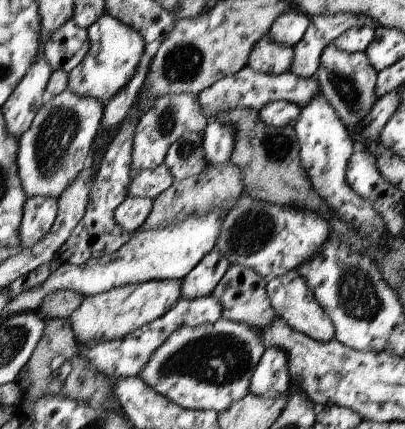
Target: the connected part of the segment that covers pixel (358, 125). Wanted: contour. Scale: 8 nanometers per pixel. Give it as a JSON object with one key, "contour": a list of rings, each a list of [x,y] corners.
{"contour":[[[335,41],[325,45],[319,59],[319,68],[315,78],[319,81],[321,92],[324,94],[326,101],[335,109],[343,124],[346,126],[349,134],[353,133],[356,138],[355,144],[359,139],[367,139],[368,144],[363,149],[367,149],[374,154],[376,146],[381,143],[378,136],[365,138],[366,123],[364,120],[371,112],[373,103],[376,98],[376,82],[378,72],[372,67],[368,56],[364,52],[348,53],[342,51]]]}

